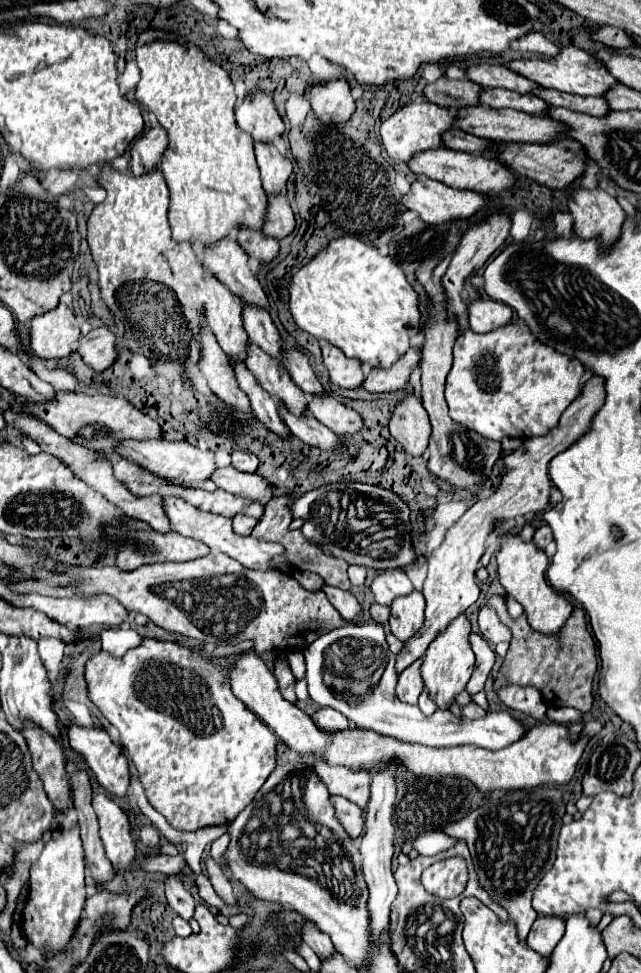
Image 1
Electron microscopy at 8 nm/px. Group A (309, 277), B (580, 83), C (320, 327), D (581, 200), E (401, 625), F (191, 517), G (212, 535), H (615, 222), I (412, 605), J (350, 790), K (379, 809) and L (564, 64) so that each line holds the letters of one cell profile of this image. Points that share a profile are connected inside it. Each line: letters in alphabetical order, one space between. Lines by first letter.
A C
B L
D H
E I
F G
J
K

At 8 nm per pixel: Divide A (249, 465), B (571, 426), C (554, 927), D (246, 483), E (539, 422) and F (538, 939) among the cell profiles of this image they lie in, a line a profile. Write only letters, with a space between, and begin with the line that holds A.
A
B
C F
D
E

